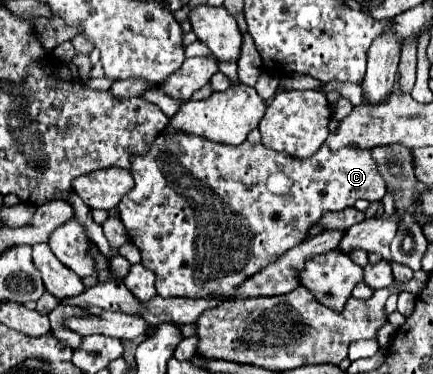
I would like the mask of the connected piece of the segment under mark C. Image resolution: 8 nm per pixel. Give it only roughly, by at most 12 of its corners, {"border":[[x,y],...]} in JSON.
{"border":[[162,133],[118,205],[160,297],[230,297],[322,211],[366,149]]}

